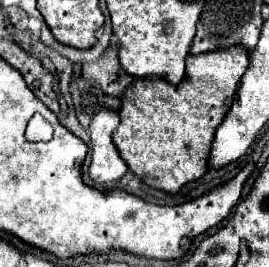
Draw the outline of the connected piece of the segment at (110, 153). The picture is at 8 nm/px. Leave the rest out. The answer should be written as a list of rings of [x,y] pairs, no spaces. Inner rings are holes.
[[[101,109],[89,125],[91,147],[93,147],[89,175],[95,183],[109,183],[121,179],[129,169],[113,143],[113,131],[117,129],[119,121],[121,121],[119,111]]]

